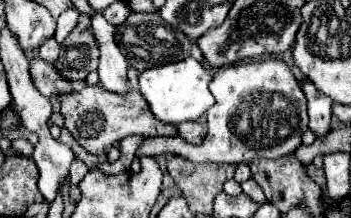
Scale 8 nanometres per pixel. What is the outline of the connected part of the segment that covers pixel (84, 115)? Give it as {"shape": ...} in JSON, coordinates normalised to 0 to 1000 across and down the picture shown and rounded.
{"shape":[[[217,390],[199,436],[171,436],[165,463],[171,463],[171,509],[188,546],[188,592],[251,702],[268,711],[296,711],[325,656],[342,656],[342,638],[365,619],[410,619],[410,628],[507,619],[507,592],[496,573],[439,546],[399,417],[365,417],[359,436],[313,436],[308,417],[291,417],[285,390],[279,399]]]}

